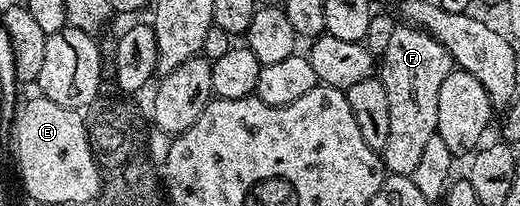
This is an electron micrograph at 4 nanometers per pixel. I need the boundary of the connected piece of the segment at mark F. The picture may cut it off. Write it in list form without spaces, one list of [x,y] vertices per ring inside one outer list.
[[[398,26],[395,34],[391,34],[391,42],[387,42],[387,50],[379,54],[379,78],[387,89],[387,103],[390,110],[387,146],[381,151],[381,160],[385,171],[390,176],[412,176],[415,166],[423,159],[423,149],[427,141],[437,134],[439,122],[439,86],[443,86],[443,78],[452,72],[455,65],[452,56],[434,36],[424,28]]]

